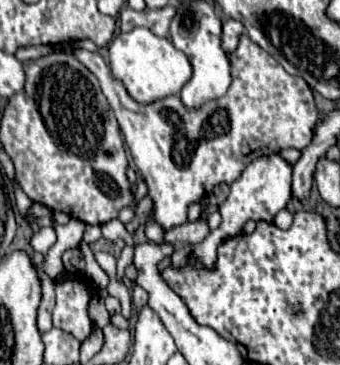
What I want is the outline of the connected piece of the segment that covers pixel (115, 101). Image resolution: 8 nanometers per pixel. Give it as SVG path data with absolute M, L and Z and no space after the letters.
M247 34L241 36L239 48L231 56L233 56L233 82L227 94L221 100L213 100L211 104L205 104L199 110L187 110L183 108L183 102L179 100L179 96L167 96L147 106L135 102L127 94L123 84L113 78L101 54L87 52L87 50L75 52L75 58L97 76L101 90L109 100L109 106L113 108L115 118L125 136L125 142L131 150L133 162L147 184L147 196L153 200L153 220L165 232L185 224L189 206L209 196L217 184L235 182L241 176L243 168L251 162L255 152L257 152L257 158L261 158L265 154L277 154L281 148L303 150L311 142L313 128L317 124L317 106L307 82L301 76L287 74L285 68L263 48L251 42Z

